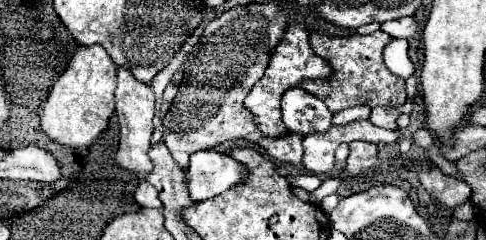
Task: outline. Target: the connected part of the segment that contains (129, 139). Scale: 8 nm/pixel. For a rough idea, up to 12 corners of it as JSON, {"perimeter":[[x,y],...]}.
{"perimeter":[[119,67],[115,161],[135,175],[153,169],[147,151],[155,97]]}

